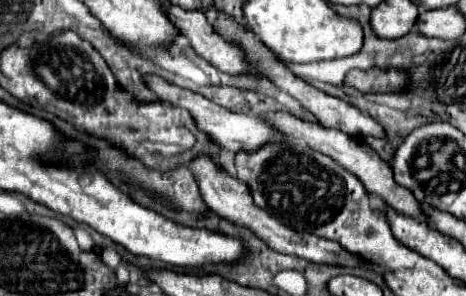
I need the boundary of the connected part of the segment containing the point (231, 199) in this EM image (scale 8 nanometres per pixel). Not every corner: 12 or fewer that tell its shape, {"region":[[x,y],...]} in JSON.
{"region":[[207,155],[187,165],[203,201],[271,249],[327,265],[365,265],[339,243],[259,209]]}

